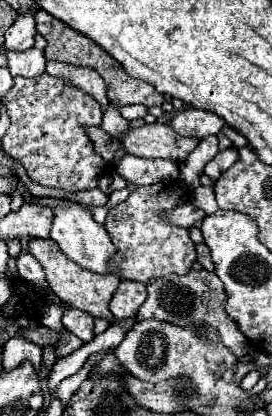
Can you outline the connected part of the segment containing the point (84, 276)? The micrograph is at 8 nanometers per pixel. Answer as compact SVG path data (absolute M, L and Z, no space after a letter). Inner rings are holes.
M31 238L29 240L29 254L33 254L37 258L37 262L43 266L45 270L45 278L51 286L51 290L63 300L67 302L69 306L75 306L87 314L91 314L93 318L105 318L111 322L111 312L109 312L109 300L113 298L113 292L115 288L119 286L119 278L115 274L95 274L91 270L85 270L85 268L79 268L75 262L71 262L61 250L59 246L49 238L49 240L43 240L43 238Z

